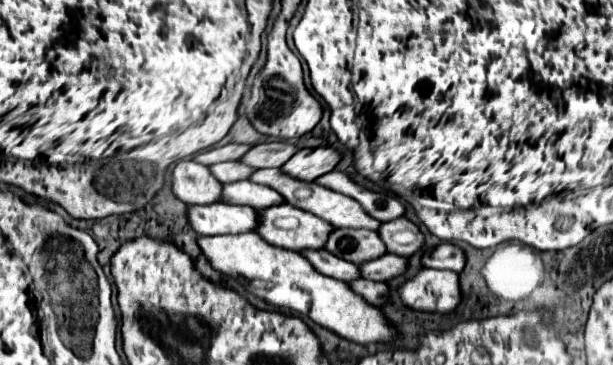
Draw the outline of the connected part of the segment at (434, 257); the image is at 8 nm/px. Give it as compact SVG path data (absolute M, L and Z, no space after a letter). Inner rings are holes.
M442 242L440 246L436 246L430 254L426 254L422 258L422 264L426 268L462 272L464 266L466 266L466 254L464 254L464 250L460 246L450 244L450 242Z

